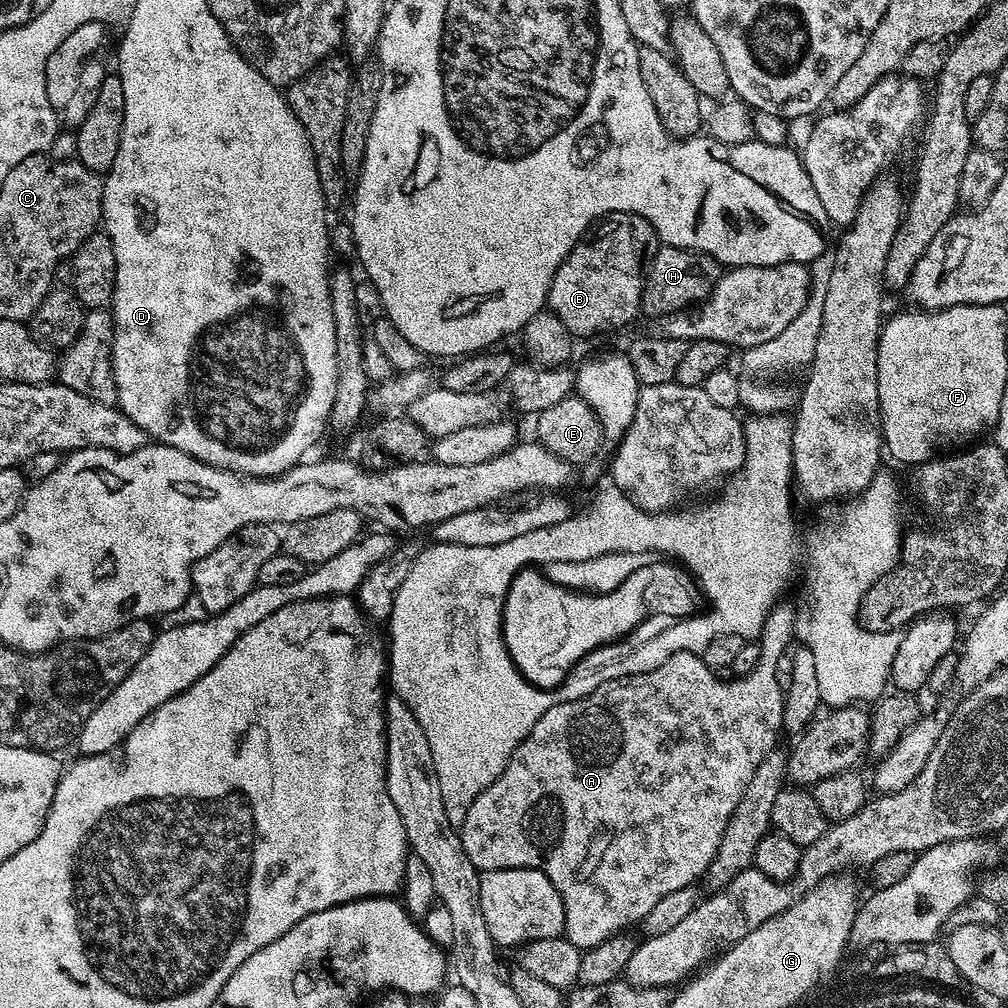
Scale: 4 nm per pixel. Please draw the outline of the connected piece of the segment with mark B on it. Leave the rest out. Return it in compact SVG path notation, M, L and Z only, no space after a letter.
M629 212L603 217L575 244L562 266L558 266L554 282L550 282L547 307L562 318L576 338L626 327L635 316L641 315L644 274L657 247L656 231L646 218Z

